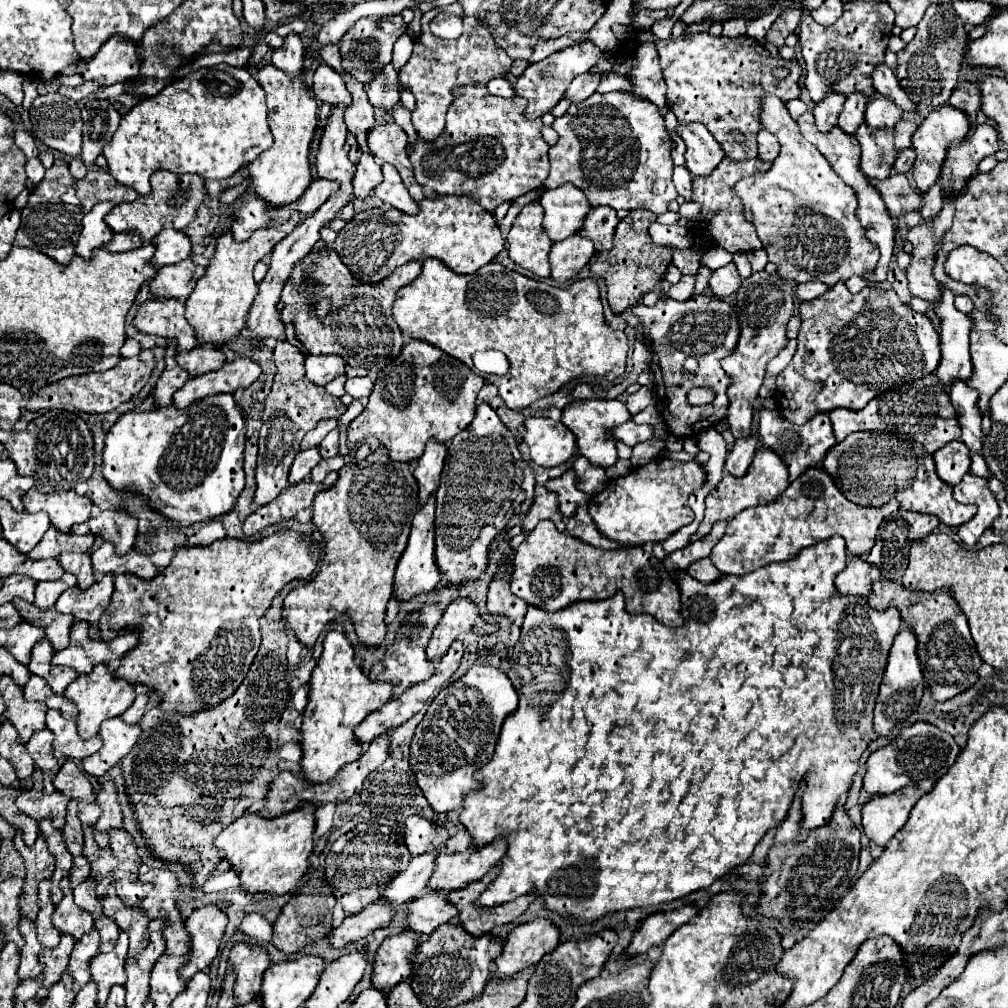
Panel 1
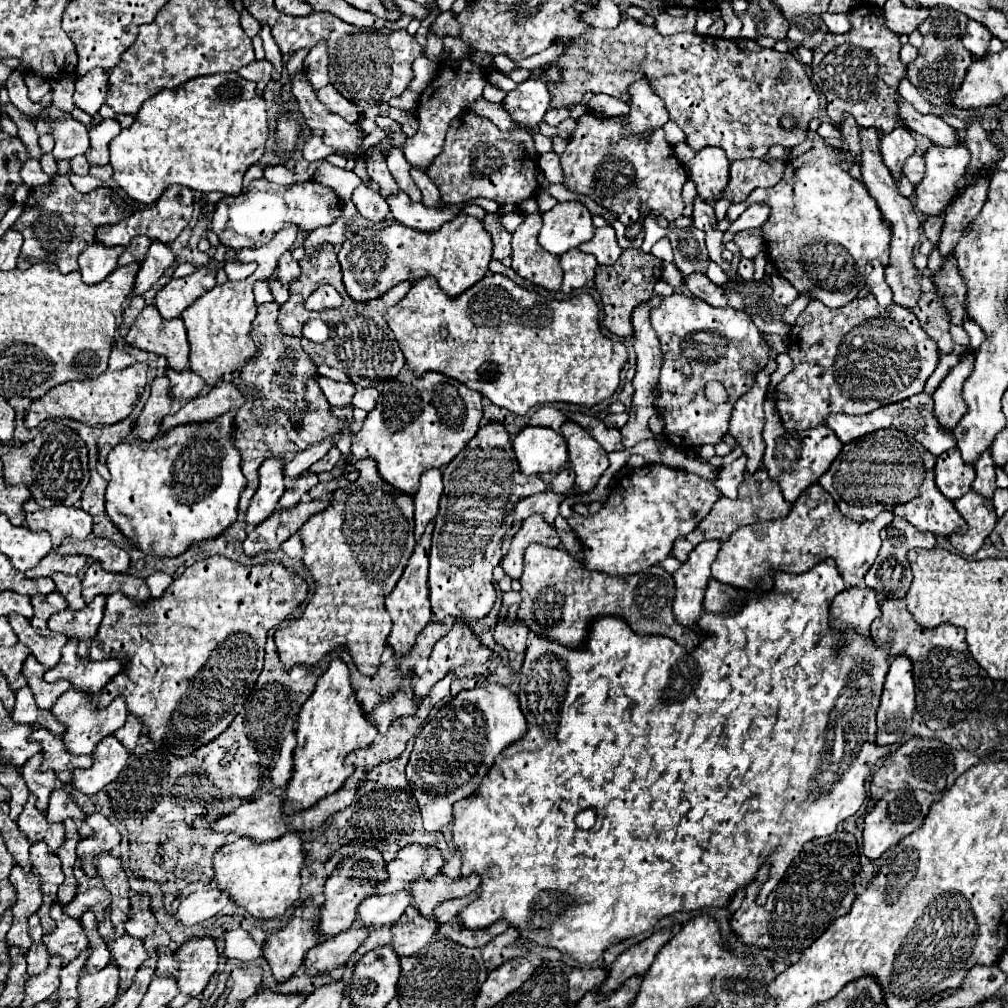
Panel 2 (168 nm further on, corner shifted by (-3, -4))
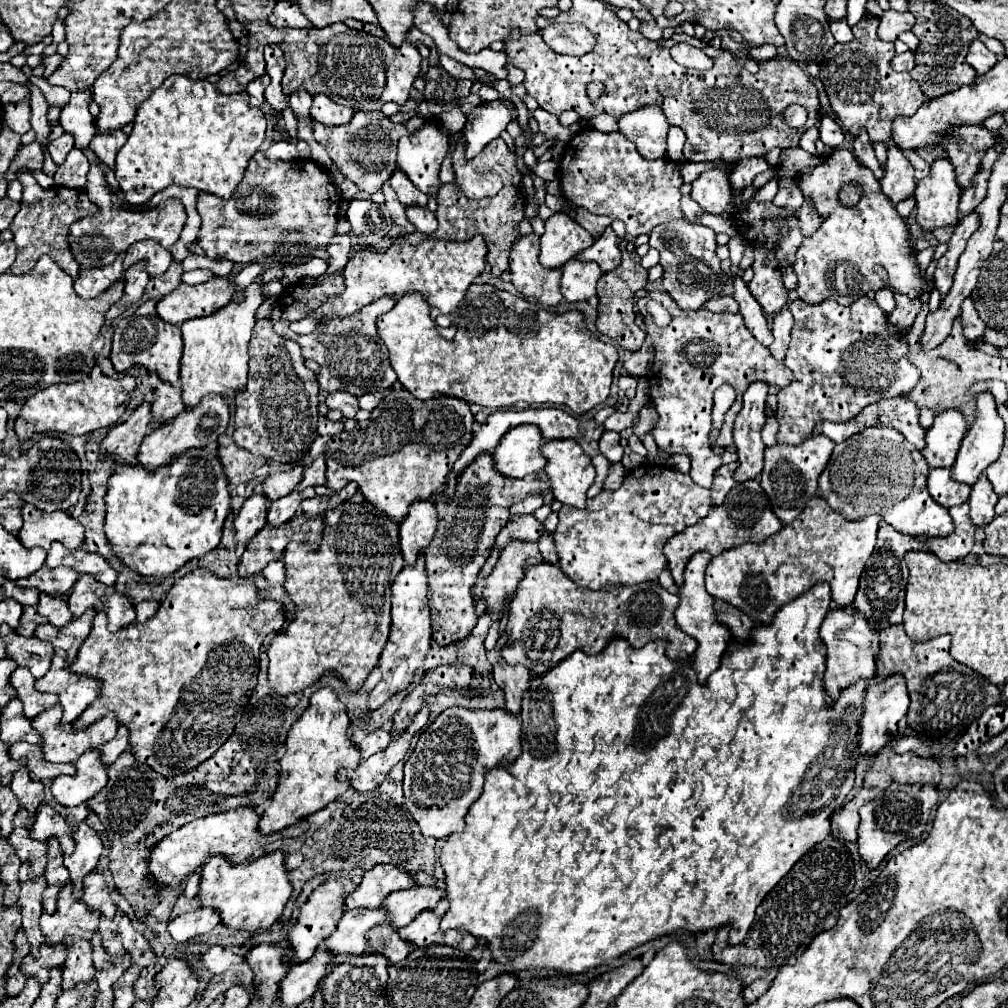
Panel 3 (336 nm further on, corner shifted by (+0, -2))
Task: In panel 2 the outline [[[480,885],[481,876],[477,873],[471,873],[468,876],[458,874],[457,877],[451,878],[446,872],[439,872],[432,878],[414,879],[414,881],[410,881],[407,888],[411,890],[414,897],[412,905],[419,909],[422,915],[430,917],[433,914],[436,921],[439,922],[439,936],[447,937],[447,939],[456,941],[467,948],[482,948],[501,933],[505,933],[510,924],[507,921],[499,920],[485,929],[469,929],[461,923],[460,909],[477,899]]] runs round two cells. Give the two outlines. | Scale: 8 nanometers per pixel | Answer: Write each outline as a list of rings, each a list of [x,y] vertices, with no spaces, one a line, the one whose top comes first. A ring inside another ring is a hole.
[[[439,872],[435,877],[419,877],[410,881],[407,888],[411,890],[414,897],[412,905],[422,915],[430,917],[436,907],[445,901],[466,897],[472,892],[479,891],[481,876],[471,873],[468,876],[458,874],[451,878],[446,872]]]
[[[479,891],[466,897],[445,901],[435,908],[433,916],[439,922],[439,936],[447,937],[467,948],[482,948],[509,929],[507,921],[499,920],[485,929],[469,929],[461,923],[460,909],[477,899]]]

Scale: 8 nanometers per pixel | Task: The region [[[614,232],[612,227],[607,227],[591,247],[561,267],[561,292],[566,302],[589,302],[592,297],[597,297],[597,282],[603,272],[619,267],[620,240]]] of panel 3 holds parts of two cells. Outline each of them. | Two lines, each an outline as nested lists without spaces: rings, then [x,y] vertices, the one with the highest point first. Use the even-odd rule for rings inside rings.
[[[607,227],[600,238],[591,247],[581,251],[575,259],[596,262],[603,272],[609,272],[619,267],[621,262],[620,240],[614,232],[612,227]]]
[[[572,259],[561,270],[561,292],[566,302],[589,302],[592,297],[597,297],[597,282],[603,271],[596,262]]]

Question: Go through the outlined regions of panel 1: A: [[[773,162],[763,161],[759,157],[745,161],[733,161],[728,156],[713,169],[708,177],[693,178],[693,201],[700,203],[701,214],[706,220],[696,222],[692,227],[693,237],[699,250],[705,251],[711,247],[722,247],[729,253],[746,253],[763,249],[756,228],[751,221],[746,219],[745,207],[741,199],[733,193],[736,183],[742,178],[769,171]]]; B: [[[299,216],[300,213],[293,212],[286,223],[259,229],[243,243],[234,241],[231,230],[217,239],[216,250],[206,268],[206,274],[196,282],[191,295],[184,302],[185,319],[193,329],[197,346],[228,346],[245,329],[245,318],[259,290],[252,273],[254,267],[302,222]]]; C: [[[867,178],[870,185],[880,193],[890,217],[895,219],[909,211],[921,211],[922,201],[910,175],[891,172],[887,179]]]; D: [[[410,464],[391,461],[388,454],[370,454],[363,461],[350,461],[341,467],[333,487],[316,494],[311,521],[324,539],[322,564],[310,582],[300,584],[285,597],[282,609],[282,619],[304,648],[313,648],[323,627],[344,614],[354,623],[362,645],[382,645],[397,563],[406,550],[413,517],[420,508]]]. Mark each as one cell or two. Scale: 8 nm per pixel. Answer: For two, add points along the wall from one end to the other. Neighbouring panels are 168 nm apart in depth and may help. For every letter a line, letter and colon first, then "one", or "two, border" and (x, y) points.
A: one
B: one
C: one
D: one

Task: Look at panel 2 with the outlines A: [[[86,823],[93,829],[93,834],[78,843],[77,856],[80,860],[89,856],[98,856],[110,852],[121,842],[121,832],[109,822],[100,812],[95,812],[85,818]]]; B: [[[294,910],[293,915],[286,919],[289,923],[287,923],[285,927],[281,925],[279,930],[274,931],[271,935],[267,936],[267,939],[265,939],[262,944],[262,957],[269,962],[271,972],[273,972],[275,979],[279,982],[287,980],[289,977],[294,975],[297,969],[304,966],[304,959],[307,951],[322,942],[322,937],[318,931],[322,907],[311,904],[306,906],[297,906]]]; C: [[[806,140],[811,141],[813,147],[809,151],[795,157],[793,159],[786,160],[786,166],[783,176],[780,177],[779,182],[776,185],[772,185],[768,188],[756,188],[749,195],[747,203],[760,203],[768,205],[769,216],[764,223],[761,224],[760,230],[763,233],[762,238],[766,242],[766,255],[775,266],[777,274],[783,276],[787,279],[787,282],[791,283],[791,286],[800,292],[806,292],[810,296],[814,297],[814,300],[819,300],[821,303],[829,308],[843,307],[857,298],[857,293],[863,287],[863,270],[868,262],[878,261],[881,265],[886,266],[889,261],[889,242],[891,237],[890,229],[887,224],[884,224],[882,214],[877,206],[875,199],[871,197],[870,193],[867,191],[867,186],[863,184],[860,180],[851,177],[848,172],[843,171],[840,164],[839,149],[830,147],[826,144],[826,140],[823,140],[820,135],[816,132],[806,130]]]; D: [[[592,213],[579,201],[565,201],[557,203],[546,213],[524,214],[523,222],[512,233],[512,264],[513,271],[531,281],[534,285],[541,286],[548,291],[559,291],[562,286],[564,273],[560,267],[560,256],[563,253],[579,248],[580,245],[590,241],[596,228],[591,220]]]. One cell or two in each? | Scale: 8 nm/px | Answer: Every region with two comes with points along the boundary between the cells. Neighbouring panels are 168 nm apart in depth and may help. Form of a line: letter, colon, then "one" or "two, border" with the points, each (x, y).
A: one
B: one
C: one
D: two, border (542, 213), (537, 240), (548, 252), (559, 257)

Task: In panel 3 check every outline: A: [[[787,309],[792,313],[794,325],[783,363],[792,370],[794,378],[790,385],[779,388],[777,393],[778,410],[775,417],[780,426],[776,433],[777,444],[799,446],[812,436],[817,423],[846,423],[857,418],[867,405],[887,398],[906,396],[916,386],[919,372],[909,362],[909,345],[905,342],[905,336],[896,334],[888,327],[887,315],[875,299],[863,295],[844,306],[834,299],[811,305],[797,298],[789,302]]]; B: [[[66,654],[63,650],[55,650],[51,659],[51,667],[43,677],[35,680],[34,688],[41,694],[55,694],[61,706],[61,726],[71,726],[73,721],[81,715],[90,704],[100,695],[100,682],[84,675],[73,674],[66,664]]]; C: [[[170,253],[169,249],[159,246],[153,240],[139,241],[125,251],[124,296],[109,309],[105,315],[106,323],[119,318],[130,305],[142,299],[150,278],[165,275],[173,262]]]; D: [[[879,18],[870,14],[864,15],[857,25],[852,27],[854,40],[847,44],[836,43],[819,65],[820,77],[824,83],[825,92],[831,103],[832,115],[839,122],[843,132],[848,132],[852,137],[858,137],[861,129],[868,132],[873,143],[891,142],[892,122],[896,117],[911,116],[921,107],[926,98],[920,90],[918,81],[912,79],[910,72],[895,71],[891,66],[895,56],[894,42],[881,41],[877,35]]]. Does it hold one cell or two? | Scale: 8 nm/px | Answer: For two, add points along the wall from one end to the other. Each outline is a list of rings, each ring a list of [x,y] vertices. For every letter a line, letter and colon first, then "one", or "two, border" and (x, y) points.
A: one
B: one
C: two, border (125, 269), (135, 262), (141, 261), (144, 264), (144, 270), (151, 277)
D: one

